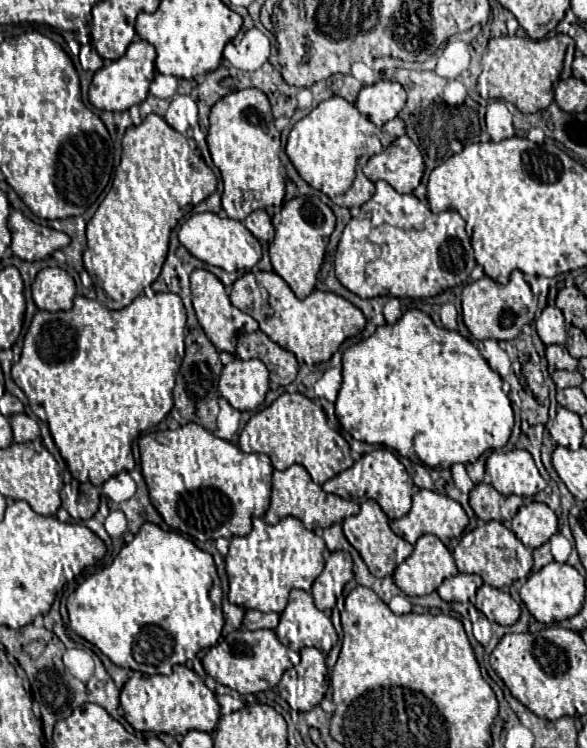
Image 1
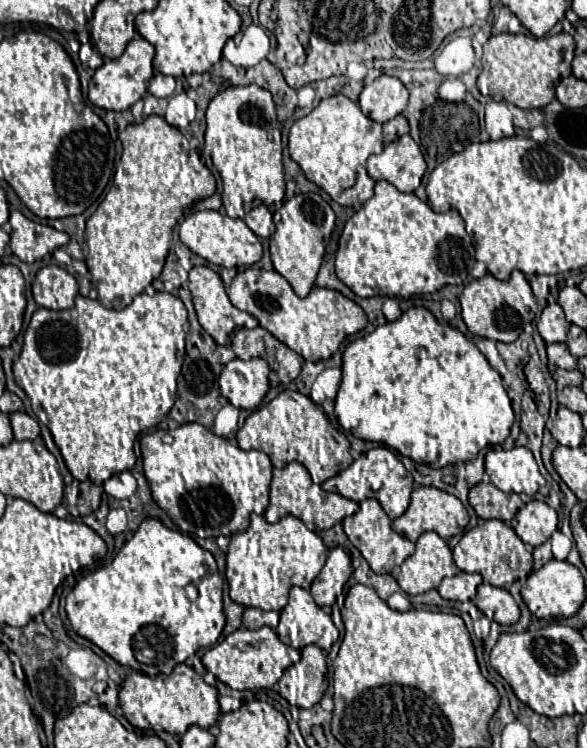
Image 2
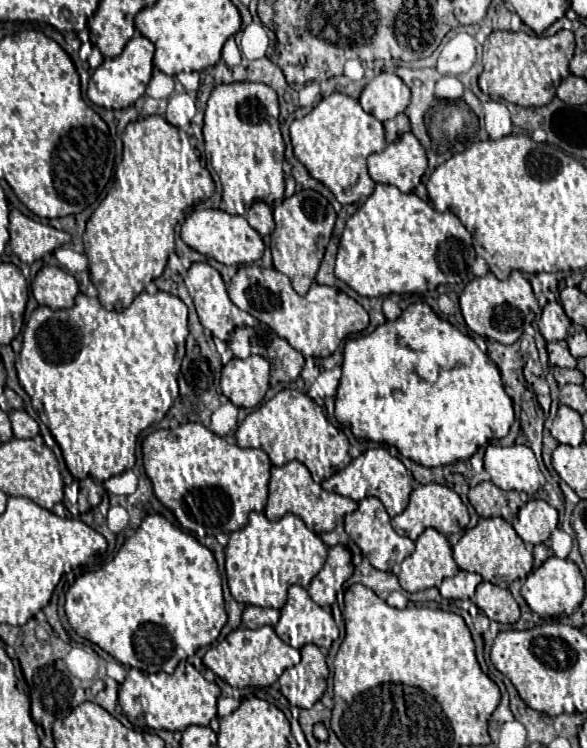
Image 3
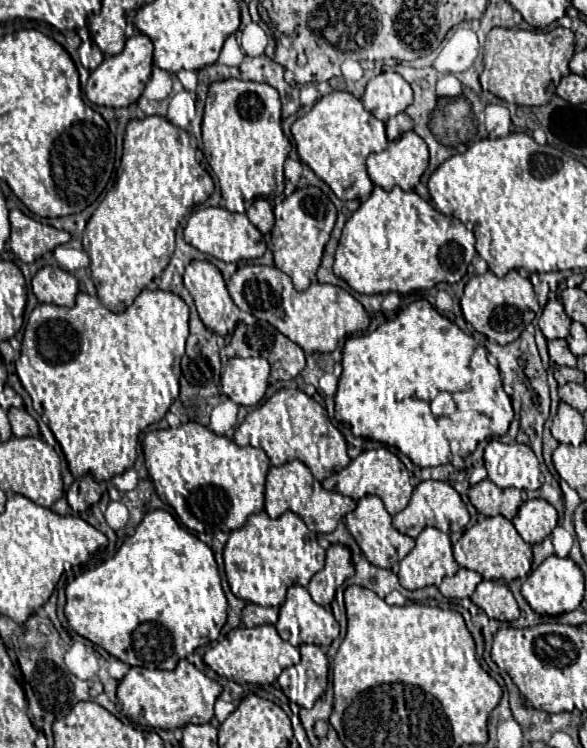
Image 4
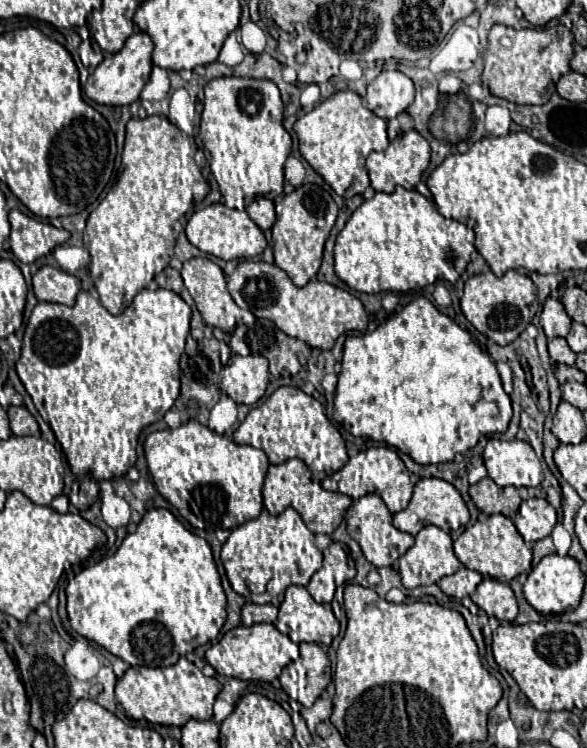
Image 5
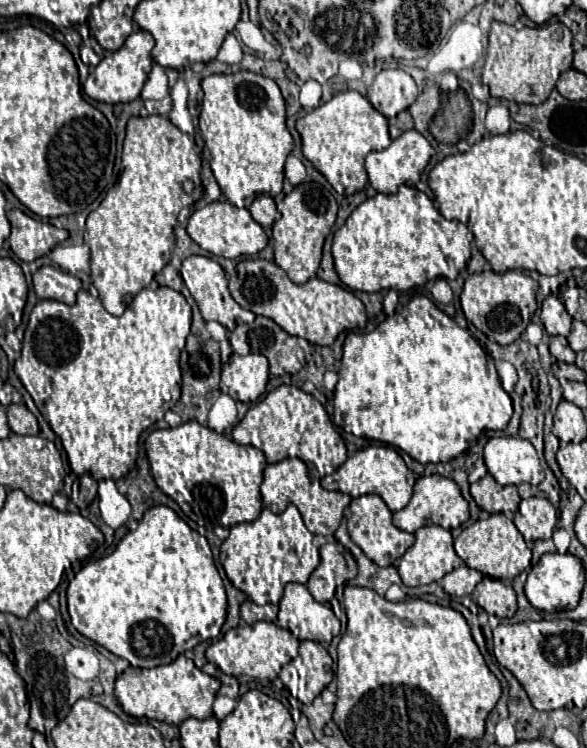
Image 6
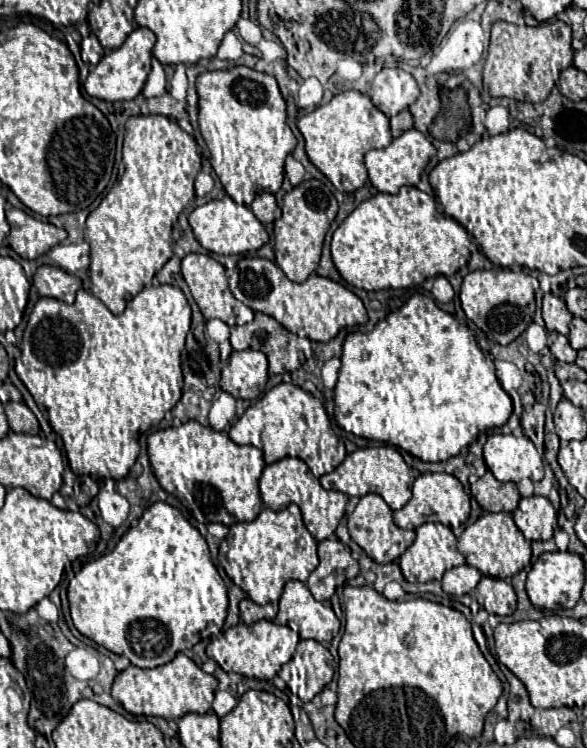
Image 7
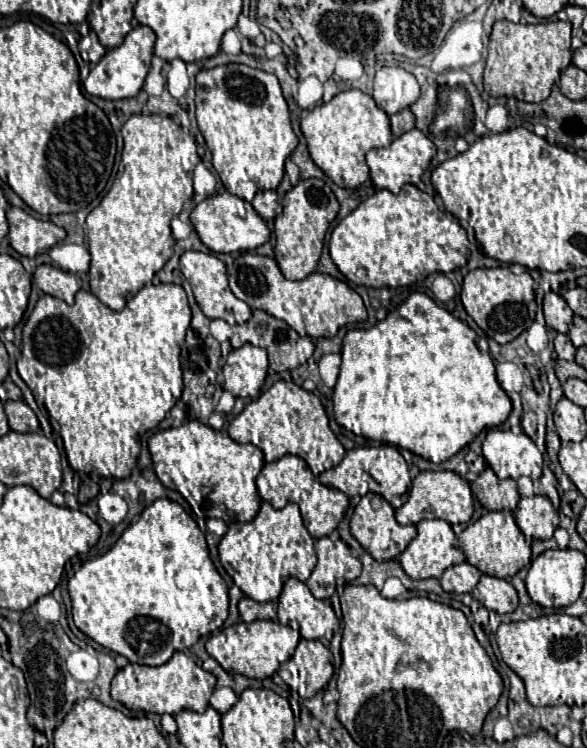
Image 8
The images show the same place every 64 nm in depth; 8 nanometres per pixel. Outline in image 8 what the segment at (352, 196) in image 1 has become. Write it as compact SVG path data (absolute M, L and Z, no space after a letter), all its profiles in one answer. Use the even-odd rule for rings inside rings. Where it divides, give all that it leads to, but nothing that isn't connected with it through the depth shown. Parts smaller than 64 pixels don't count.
M346 90L336 94L328 104L316 106L300 120L302 134L306 136L310 156L318 168L326 172L326 176L342 188L358 188L368 178L366 152L372 148L388 146L392 142L390 118L384 110L380 110L370 94L362 90Z

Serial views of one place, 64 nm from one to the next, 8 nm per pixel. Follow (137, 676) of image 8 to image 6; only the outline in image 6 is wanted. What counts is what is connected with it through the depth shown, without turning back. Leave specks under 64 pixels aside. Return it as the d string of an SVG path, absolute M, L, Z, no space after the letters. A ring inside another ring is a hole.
M178 656L172 664L156 666L156 668L126 668L114 684L114 696L124 708L126 714L134 718L150 718L168 724L180 724L186 718L210 718L212 716L212 702L220 682L214 676L204 674L196 664L186 658Z

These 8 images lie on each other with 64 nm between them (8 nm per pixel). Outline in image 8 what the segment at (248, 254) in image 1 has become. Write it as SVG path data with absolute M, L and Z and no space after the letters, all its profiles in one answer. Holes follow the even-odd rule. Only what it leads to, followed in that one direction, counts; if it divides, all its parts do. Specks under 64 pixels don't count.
M222 192L216 196L208 196L202 200L190 214L190 220L194 224L194 230L198 232L200 240L214 252L246 252L262 246L270 238L270 230L266 222L258 216L258 212L252 208L250 202L230 194Z

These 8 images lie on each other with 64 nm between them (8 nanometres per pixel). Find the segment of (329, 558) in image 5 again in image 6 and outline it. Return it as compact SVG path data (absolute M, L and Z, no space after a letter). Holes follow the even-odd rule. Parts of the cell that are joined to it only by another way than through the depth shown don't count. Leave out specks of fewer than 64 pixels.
M337 541L320 546L320 566L306 582L306 588L316 602L332 600L336 587L357 575L357 564L344 549Z

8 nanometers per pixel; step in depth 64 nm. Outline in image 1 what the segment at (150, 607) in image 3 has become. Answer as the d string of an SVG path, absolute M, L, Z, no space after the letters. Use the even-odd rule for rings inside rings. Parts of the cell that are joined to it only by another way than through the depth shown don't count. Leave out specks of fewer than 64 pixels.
M146 522L114 562L86 578L67 598L70 628L94 644L116 666L142 674L170 674L176 664L186 664L200 650L212 648L222 632L222 588L214 560L184 536Z

